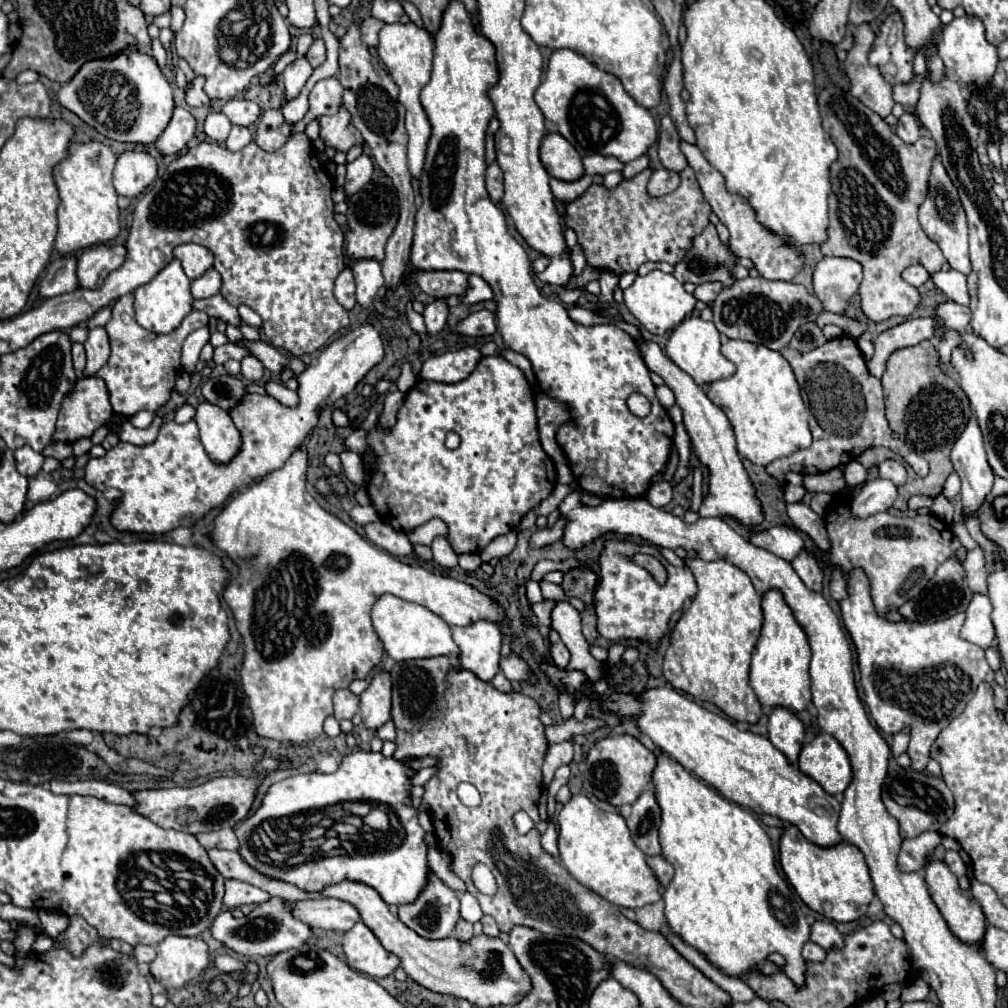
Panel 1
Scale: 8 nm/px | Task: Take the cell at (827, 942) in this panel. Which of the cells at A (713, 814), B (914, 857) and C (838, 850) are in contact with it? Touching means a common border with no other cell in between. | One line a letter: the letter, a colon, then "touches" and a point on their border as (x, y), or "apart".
A: touches (810, 931)
B: apart
C: touches (827, 919)

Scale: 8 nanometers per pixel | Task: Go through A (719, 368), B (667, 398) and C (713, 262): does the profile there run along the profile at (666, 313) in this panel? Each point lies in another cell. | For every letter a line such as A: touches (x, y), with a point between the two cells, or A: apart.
A: touches (683, 319)
B: apart
C: touches (676, 278)

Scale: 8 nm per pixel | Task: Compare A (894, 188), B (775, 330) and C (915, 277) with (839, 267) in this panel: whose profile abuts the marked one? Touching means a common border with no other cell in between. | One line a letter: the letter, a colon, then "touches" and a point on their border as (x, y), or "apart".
A: touches (852, 259)
B: touches (818, 298)
C: apart

